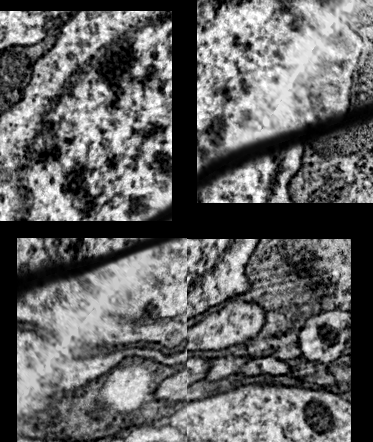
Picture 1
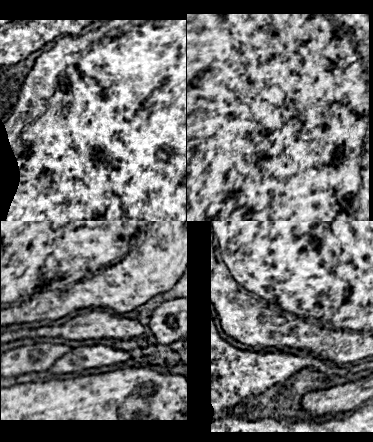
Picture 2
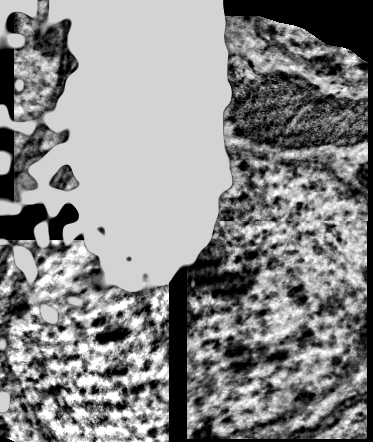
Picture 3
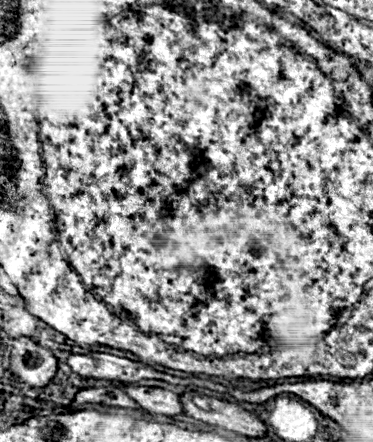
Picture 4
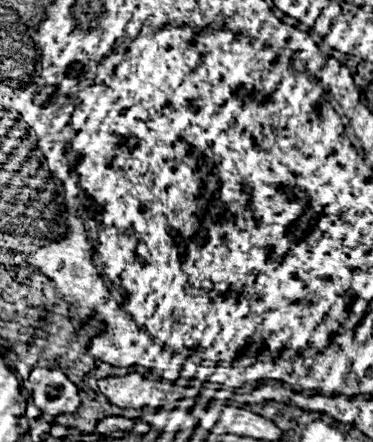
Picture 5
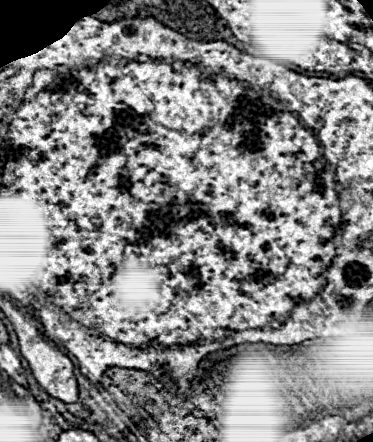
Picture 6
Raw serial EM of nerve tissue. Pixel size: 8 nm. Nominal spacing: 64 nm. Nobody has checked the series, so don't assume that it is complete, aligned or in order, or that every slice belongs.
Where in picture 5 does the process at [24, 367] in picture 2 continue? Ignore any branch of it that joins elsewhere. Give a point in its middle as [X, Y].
[178, 421]

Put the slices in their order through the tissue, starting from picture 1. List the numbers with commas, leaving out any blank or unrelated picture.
1, 6, 5, 3, 4, 2

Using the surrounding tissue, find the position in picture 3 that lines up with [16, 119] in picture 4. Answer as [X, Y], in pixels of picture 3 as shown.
[327, 144]

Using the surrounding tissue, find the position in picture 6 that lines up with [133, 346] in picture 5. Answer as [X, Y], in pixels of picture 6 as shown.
[90, 357]

